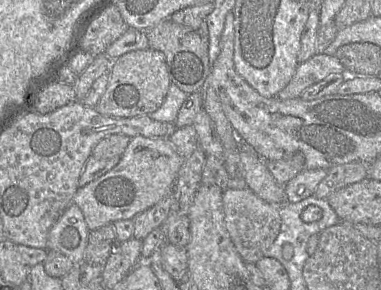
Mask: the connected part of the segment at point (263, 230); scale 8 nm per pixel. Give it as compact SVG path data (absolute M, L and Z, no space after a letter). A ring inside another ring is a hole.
M250 188L223 191L224 221L229 236L245 262L256 263L265 256L281 229L279 207L259 196Z

